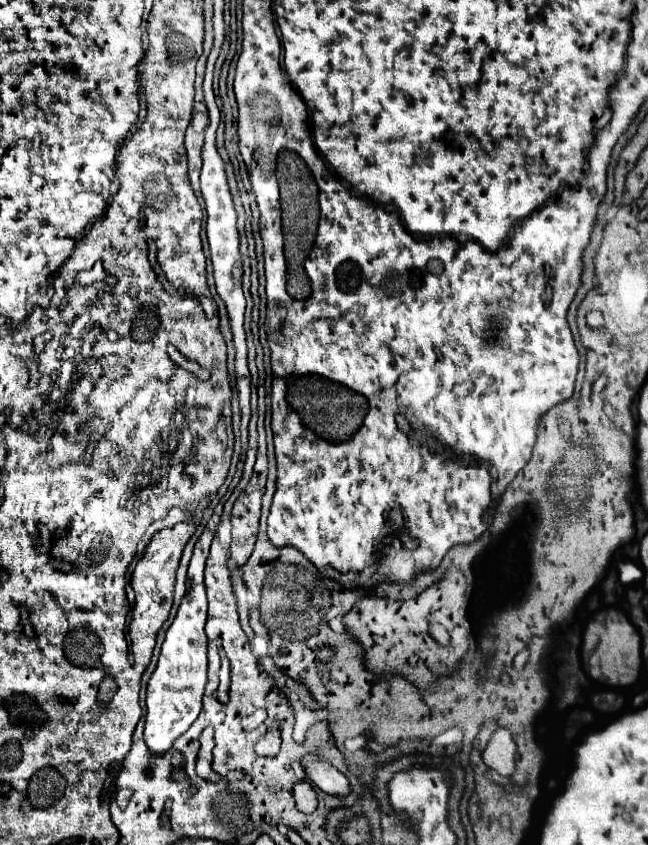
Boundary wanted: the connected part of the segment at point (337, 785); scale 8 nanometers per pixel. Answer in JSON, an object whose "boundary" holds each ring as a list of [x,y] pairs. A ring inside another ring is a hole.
{"boundary":[[[309,754],[305,760],[305,772],[307,778],[321,788],[327,794],[335,794],[335,796],[345,796],[349,794],[349,782],[347,778],[333,768],[331,764],[327,764],[325,760],[319,760],[317,754]]]}

